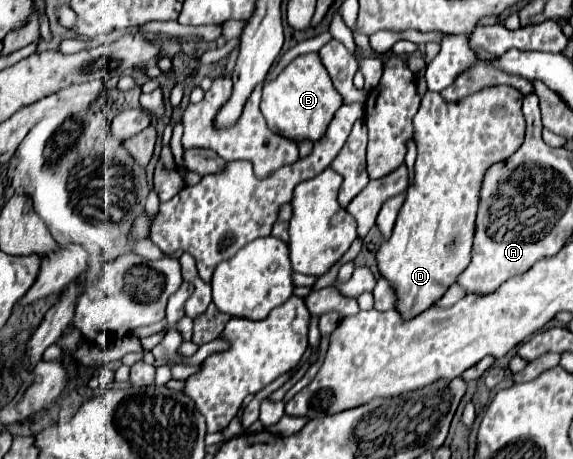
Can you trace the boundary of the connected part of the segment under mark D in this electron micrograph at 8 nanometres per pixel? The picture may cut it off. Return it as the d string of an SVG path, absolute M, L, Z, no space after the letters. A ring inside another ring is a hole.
M493 85L461 99L459 103L447 103L439 93L427 91L423 103L413 117L417 161L415 181L407 189L407 199L397 215L391 237L377 249L377 269L389 281L395 293L395 309L405 321L417 317L433 303L437 303L445 291L457 281L471 261L471 245L475 235L475 215L479 207L479 191L485 171L499 161L507 161L525 139L525 119L521 113L523 95L507 85Z

